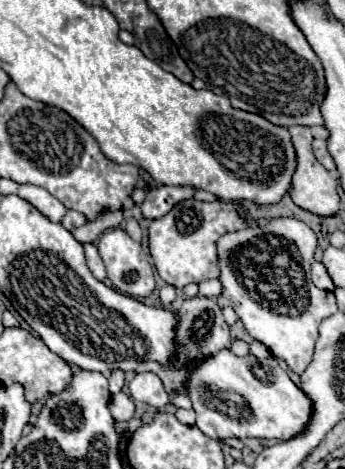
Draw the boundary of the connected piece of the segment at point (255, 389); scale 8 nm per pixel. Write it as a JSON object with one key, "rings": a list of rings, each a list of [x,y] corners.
{"rings":[[[224,349],[196,367],[188,383],[188,395],[198,415],[196,427],[212,439],[292,439],[306,431],[312,419],[312,399],[294,385],[286,371],[274,361],[272,371],[264,371],[254,355],[236,357]]]}

